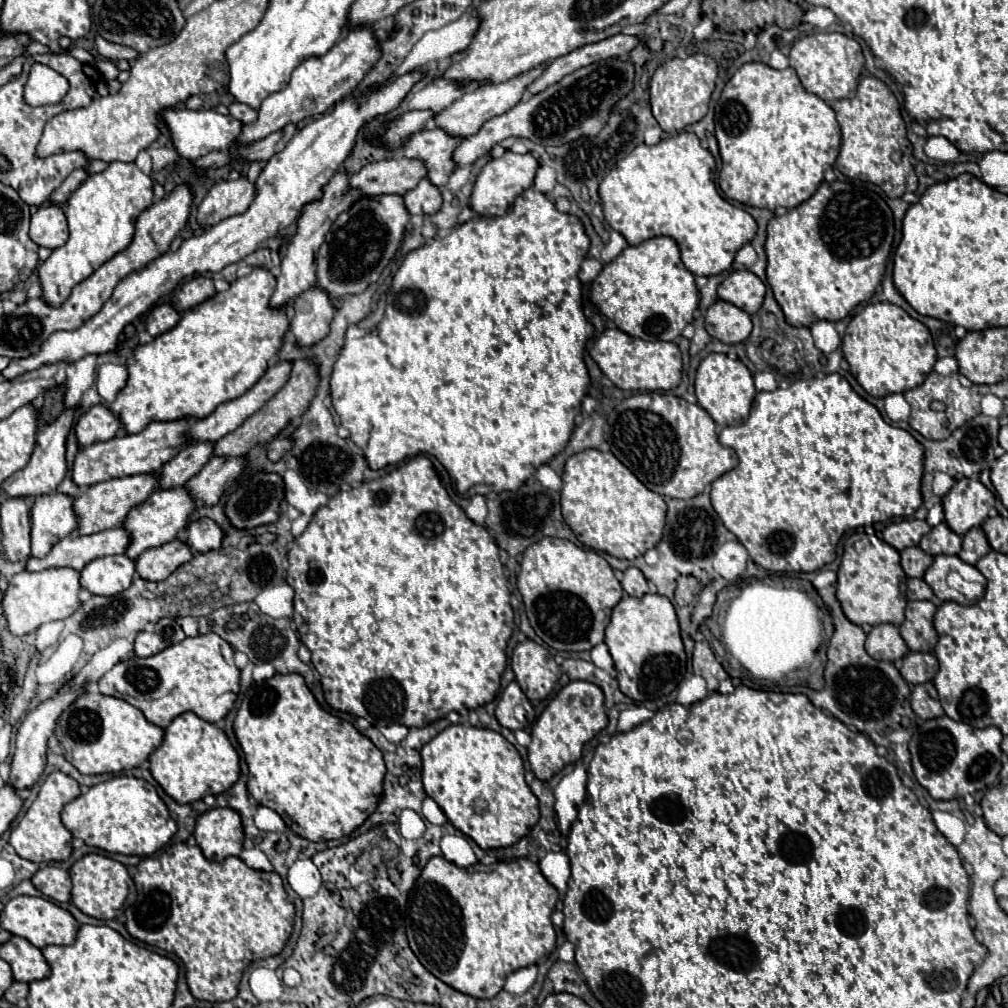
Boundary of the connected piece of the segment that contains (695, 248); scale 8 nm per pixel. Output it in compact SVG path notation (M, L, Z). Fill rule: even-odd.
M689 131L675 133L651 147L645 143L637 145L623 161L619 161L619 165L615 165L615 169L611 169L611 173L607 173L599 185L605 223L613 231L621 233L629 245L639 245L653 235L667 235L675 239L681 249L681 261L693 275L709 277L731 269L737 249L755 237L757 223L747 211L727 203L717 193L711 167L715 167L713 155L703 149L697 135Z

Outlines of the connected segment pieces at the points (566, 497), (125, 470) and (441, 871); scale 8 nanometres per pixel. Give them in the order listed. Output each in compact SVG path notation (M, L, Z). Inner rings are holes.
M585 449L567 459L563 467L561 489L561 513L575 537L589 549L609 553L617 559L635 559L647 549L655 547L663 535L667 505L661 495L649 491L613 453L601 453L599 449Z
M189 419L181 421L153 421L141 433L135 435L117 435L103 443L93 443L77 451L73 461L73 483L79 487L91 487L99 481L107 481L113 477L129 477L157 471L163 463L173 459L183 447L187 447L187 439L183 437L189 429Z
M433 857L407 899L409 947L423 967L449 987L475 999L491 999L503 989L509 973L537 963L555 949L551 911L557 899L557 889L527 857L497 861L493 871L467 871Z

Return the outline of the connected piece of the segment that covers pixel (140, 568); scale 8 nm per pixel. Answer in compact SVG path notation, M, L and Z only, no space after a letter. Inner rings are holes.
M173 539L173 541L165 543L165 545L161 545L161 547L153 547L153 549L143 551L137 557L135 567L137 567L137 573L141 575L141 579L163 581L177 567L191 561L191 557L193 557L191 549L183 541Z

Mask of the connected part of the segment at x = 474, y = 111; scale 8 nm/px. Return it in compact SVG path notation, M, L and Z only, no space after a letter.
M537 67L537 69L531 69L527 73L521 73L521 75L513 77L513 79L509 79L505 83L485 83L477 91L465 91L461 99L453 101L449 107L445 107L445 109L441 109L441 111L435 113L435 117L433 117L435 119L435 127L439 127L447 135L459 137L459 139L467 139L467 137L475 135L485 121L489 121L495 115L503 115L505 111L509 111L511 107L515 107L519 103L521 95L525 93L527 85L533 83L541 75L541 71L543 69Z

